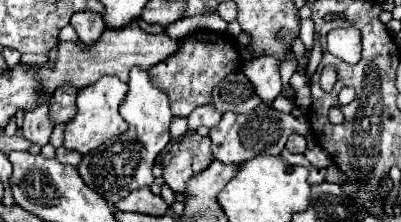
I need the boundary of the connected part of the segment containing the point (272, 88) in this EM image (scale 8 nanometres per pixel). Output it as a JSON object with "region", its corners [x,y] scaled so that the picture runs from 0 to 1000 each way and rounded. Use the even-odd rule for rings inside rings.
{"region":[[[646,252],[641,270],[611,279],[601,315],[636,378],[636,414],[646,414],[646,441],[656,441],[656,459],[666,468],[676,468],[706,396],[696,270],[686,252]]]}

